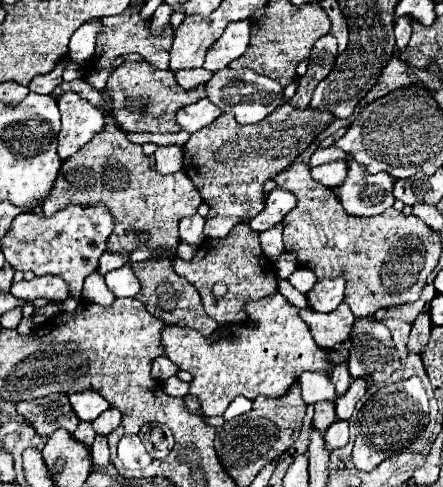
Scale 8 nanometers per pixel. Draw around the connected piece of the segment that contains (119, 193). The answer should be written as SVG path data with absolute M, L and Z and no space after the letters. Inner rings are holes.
M111 102L103 106L107 118L105 128L89 140L79 152L61 164L61 172L55 180L53 192L43 200L43 214L51 216L69 204L99 204L103 202L115 220L115 232L109 236L109 252L135 252L141 246L147 248L175 248L179 242L177 222L185 216L193 216L197 206L203 202L195 184L185 170L171 176L163 176L149 166L149 158L143 154L139 144L127 140L119 124L113 118ZM111 134L111 136L109 136ZM147 230L151 234L149 242L143 244L137 232ZM135 234L135 236L129 236Z

